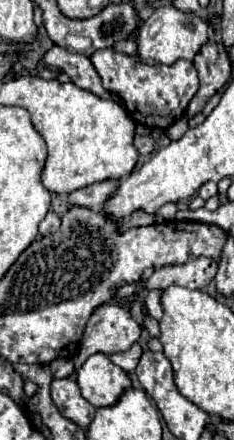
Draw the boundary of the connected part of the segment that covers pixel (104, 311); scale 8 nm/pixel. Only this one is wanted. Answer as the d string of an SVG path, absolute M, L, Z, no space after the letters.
M117 303L101 305L85 327L79 355L75 359L77 363L83 363L95 353L113 355L127 351L135 341L139 341L139 337L141 329L127 309L121 309Z

